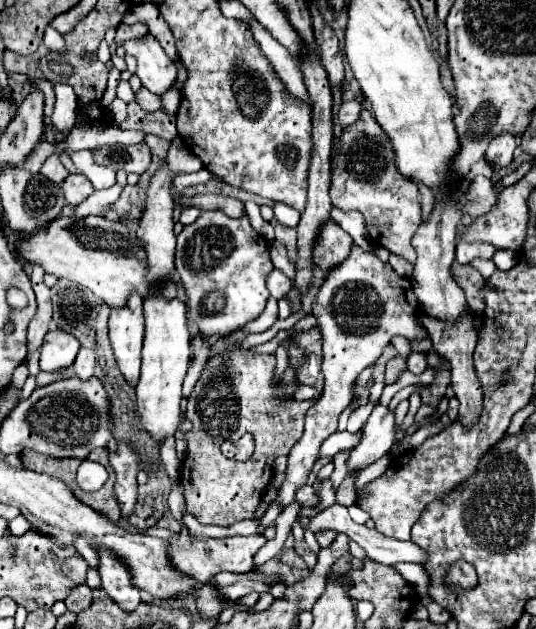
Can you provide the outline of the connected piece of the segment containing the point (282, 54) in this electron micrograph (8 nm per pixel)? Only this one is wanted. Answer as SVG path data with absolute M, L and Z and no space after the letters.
M250 21L248 25L250 25L260 49L264 51L264 55L268 57L268 61L276 69L278 77L284 81L284 85L288 85L288 91L292 95L296 95L298 99L310 101L306 87L304 87L304 81L302 81L302 73L300 73L296 61L292 59L292 55L288 53L288 49L284 49L284 45L280 45L258 21Z

